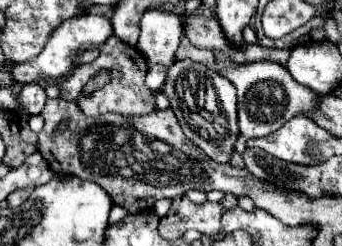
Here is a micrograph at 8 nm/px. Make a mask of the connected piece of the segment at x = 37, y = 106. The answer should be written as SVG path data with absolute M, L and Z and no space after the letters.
M29 83L29 85L23 85L23 91L21 91L21 105L31 113L31 115L37 115L45 101L47 101L47 95L45 95L45 89L37 83Z

